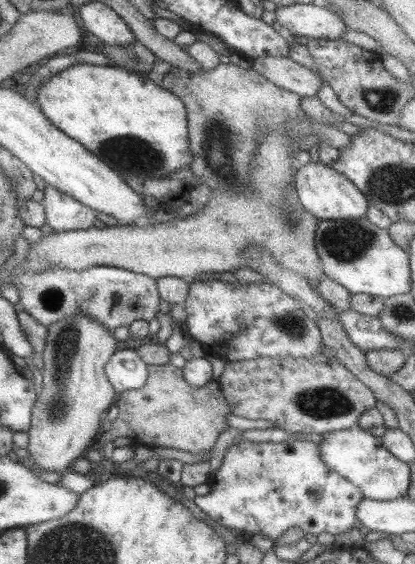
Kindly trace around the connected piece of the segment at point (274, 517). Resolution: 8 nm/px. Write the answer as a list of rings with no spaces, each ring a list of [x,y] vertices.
[[[290,439],[282,443],[240,441],[232,444],[225,451],[220,466],[214,471],[209,493],[196,496],[194,504],[216,523],[245,540],[256,533],[275,540],[291,527],[299,527],[304,533],[315,536],[322,531],[334,536],[346,533],[356,522],[356,505],[363,499],[362,493],[356,485],[328,469],[320,456],[317,444],[312,441]]]

